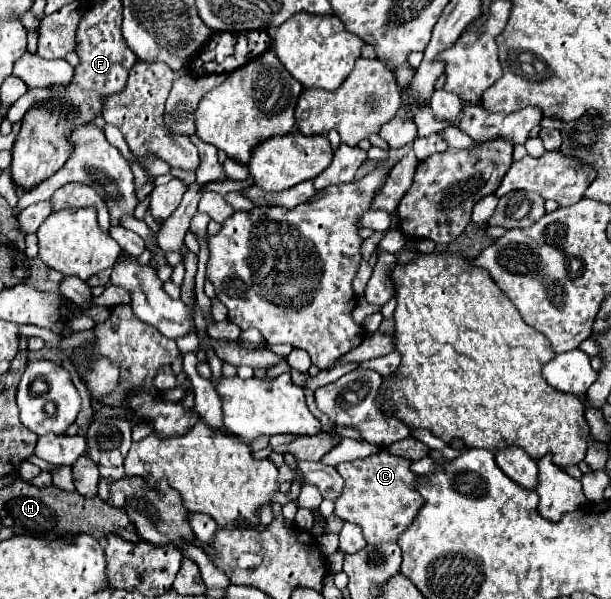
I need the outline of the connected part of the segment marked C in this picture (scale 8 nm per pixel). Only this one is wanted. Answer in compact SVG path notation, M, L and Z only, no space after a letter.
M388 446L366 458L338 464L336 470L344 478L344 488L342 496L334 500L334 514L346 522L362 526L364 538L372 546L398 542L400 532L408 530L408 524L412 524L412 518L416 518L416 512L420 512L424 504L418 492L420 476L410 470L410 464L412 460L392 454Z

